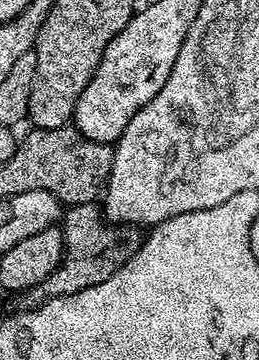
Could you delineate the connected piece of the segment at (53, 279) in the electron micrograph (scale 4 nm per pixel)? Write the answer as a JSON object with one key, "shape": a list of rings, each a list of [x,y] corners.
{"shape":[[[95,202],[83,205],[71,205],[65,210],[60,221],[62,238],[64,239],[64,255],[58,269],[44,283],[25,294],[27,306],[37,307],[47,297],[60,295],[76,295],[76,291],[84,291],[84,287],[96,287],[96,283],[104,283],[108,275],[116,275],[132,255],[141,247],[144,233],[133,225],[115,225],[106,220],[103,210]]]}

